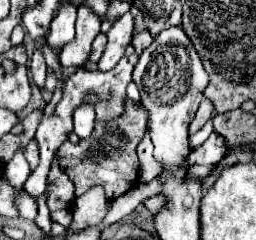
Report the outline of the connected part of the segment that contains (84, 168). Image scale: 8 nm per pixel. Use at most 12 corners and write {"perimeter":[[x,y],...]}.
{"perimeter":[[127,100],[111,124],[59,146],[61,170],[81,196],[109,200],[137,184],[149,112]]}

